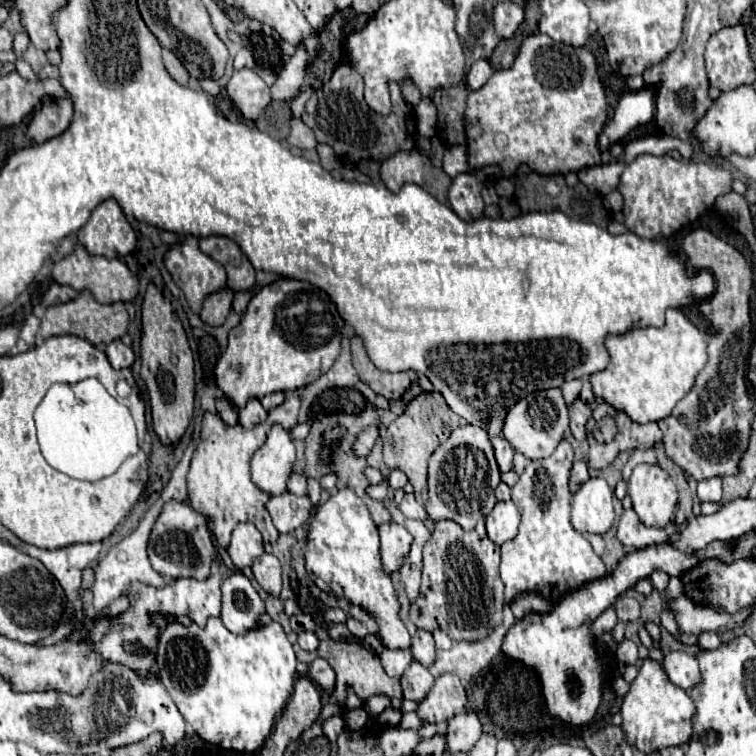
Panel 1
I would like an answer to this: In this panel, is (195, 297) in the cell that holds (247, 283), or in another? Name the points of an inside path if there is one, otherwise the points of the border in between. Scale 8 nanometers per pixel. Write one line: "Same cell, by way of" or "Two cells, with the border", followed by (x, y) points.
Two cells, with the border (198, 238), (199, 249), (205, 255), (209, 255), (211, 259), (218, 261), (225, 267), (227, 288)

